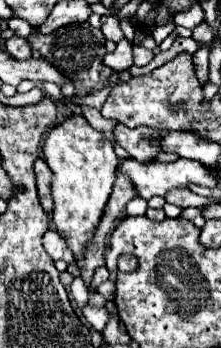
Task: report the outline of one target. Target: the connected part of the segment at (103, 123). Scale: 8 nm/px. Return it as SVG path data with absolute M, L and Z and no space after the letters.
M82 107L82 109L84 109L86 121L88 121L94 129L98 129L98 131L114 131L114 129L118 127L118 123L120 123L120 121L110 121L110 119L102 117L102 113L100 113L98 109L94 109L94 107Z

